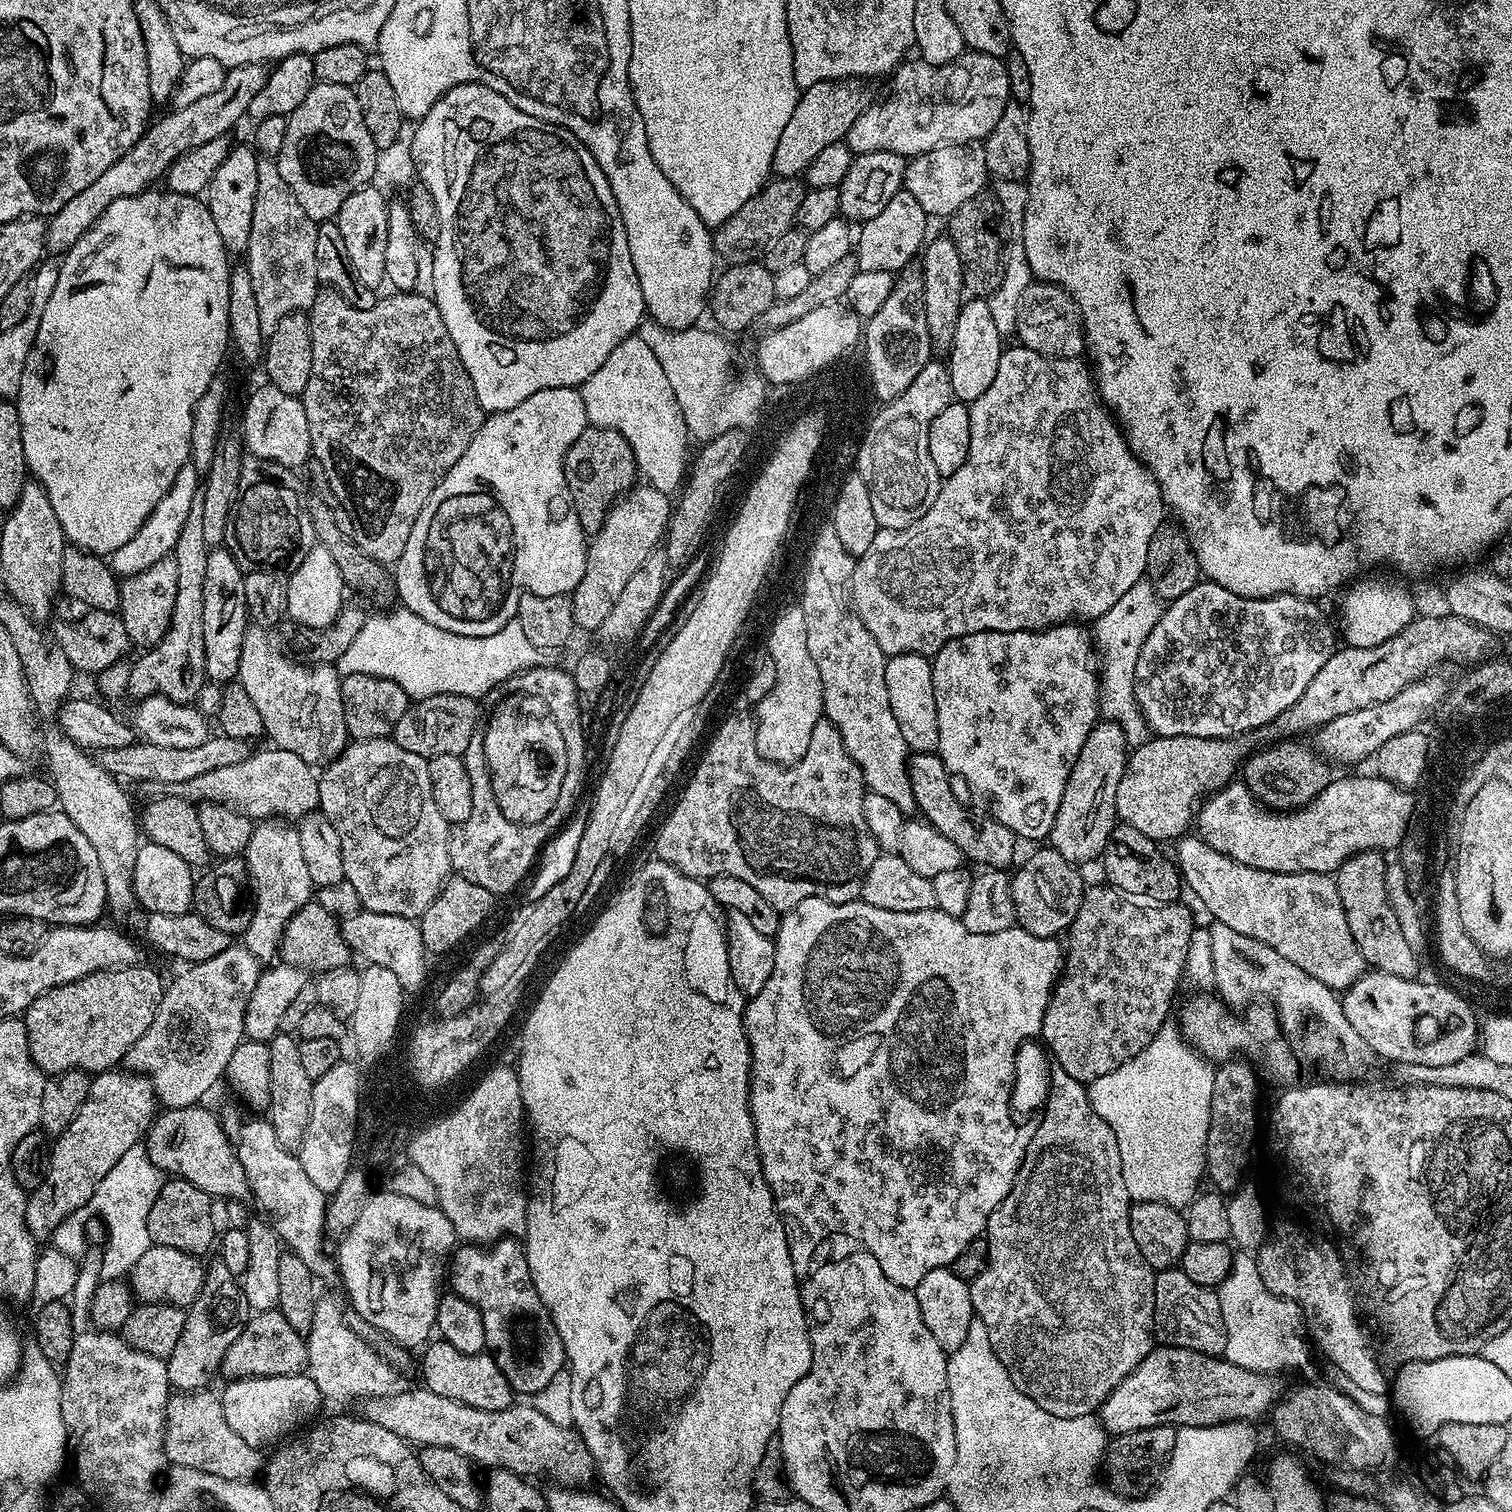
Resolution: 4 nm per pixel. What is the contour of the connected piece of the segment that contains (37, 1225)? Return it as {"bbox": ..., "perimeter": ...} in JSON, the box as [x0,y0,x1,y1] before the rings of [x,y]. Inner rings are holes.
{"bbox":[26,1070,157,1241],"perimeter":[[[109,1070],[91,1077],[88,1100],[65,1132],[55,1137],[42,1186],[26,1202],[26,1226],[37,1241],[47,1241],[68,1215],[87,1203],[122,1154],[145,1139],[157,1112],[156,1092],[147,1076],[128,1070]]]}

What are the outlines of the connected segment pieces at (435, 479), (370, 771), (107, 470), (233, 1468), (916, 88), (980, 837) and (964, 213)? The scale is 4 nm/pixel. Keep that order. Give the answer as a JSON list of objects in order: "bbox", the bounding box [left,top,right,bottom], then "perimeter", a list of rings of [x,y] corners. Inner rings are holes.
[{"bbox":[303,287,486,566],"perimeter":[[[321,287],[316,293],[308,316],[308,329],[312,343],[312,361],[310,362],[310,382],[306,382],[303,394],[306,422],[310,422],[310,442],[315,460],[322,462],[322,470],[326,470],[326,478],[330,478],[330,490],[338,494],[342,506],[350,510],[352,515],[352,532],[356,545],[370,558],[385,566],[395,565],[400,559],[402,550],[406,550],[406,541],[410,538],[410,530],[414,530],[414,522],[418,522],[418,514],[422,514],[422,506],[434,494],[434,490],[442,482],[442,478],[466,454],[466,446],[478,434],[484,425],[486,413],[478,402],[478,394],[474,394],[474,382],[470,382],[470,374],[466,374],[466,366],[462,366],[462,358],[458,358],[458,346],[454,346],[454,338],[450,338],[450,330],[446,330],[446,322],[442,322],[442,314],[438,310],[435,299],[431,295],[420,296],[419,291],[396,292],[379,301],[377,307],[370,310],[356,308],[349,297],[343,296],[334,288]]]},{"bbox":[318,736,452,916],"perimeter":[[[387,736],[352,740],[340,757],[319,773],[318,779],[319,811],[323,812],[330,826],[338,830],[344,878],[358,890],[363,907],[378,914],[423,916],[452,872],[448,841],[450,825],[446,818],[442,818],[438,806],[434,806],[428,760],[418,754],[410,754],[410,750],[404,750],[396,740]]]},{"bbox":[14,190,230,557],"perimeter":[[[149,190],[139,192],[137,196],[118,198],[106,206],[106,210],[92,224],[92,229],[59,261],[60,273],[58,286],[46,302],[46,311],[42,313],[41,326],[37,338],[26,358],[22,373],[21,388],[14,403],[22,426],[22,450],[26,454],[28,471],[35,483],[41,484],[54,506],[54,514],[64,531],[65,541],[77,548],[85,548],[98,556],[107,557],[118,546],[126,546],[134,534],[146,522],[146,518],[162,502],[166,490],[178,478],[178,470],[189,463],[192,450],[190,426],[192,411],[202,398],[206,386],[221,371],[224,351],[229,351],[228,307],[230,306],[230,252],[222,242],[218,229],[214,226],[207,203],[203,199],[195,200],[192,194],[174,194],[167,190]]]},{"bbox":[164,1390,266,1482],"perimeter":[[[212,1390],[176,1394],[169,1399],[164,1419],[164,1455],[169,1465],[186,1466],[227,1480],[249,1482],[261,1475],[266,1463],[261,1449],[250,1446],[250,1442],[234,1434],[230,1422],[226,1422],[220,1396]]]},{"bbox":[846,50,1011,158],"perimeter":[[[965,50],[950,64],[925,64],[919,58],[912,59],[901,63],[891,73],[892,89],[889,90],[888,97],[881,104],[869,103],[864,113],[854,122],[846,137],[846,143],[853,153],[893,152],[911,158],[920,156],[923,152],[932,152],[935,148],[983,142],[994,130],[1011,99],[1010,78],[999,57]]]},{"bbox":[908,752,1016,870],"perimeter":[[[917,752],[908,761],[910,786],[914,790],[914,800],[919,815],[932,825],[938,834],[950,838],[954,846],[958,846],[965,861],[973,860],[988,870],[1004,870],[1016,856],[1016,836],[1007,828],[1007,823],[999,819],[975,820],[964,809],[962,801],[956,797],[952,789],[953,777],[944,765],[944,759],[936,752]],[[1000,823],[1000,824],[999,824]],[[1005,824],[1005,825],[1004,825]]]},{"bbox":[946,194,1005,298],"perimeter":[[[981,194],[970,198],[970,202],[958,206],[958,210],[954,210],[952,216],[947,217],[946,228],[947,235],[952,237],[954,246],[958,246],[958,254],[962,258],[962,274],[964,275],[964,291],[976,298],[987,298],[991,296],[994,290],[998,290],[998,286],[1004,277],[1005,257],[1002,255],[1002,244],[1000,248],[1000,236],[996,233],[996,212],[998,216],[998,200],[994,195]]]}]

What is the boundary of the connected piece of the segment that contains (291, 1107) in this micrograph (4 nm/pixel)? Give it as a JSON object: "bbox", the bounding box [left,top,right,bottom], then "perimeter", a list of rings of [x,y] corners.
{"bbox":[266,1034,314,1150],"perimeter":[[[277,1034],[267,1041],[270,1052],[270,1100],[266,1119],[272,1124],[278,1142],[289,1150],[299,1149],[310,1122],[312,1086],[314,1081],[301,1063],[301,1041],[292,1034]]]}

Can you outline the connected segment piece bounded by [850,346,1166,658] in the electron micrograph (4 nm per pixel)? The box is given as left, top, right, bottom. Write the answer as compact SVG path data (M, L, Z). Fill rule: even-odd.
M1023 346L1015 347L1005 347L1001 351L994 382L990 382L982 398L970 405L970 450L966 454L966 462L962 462L962 467L954 470L954 474L941 483L940 492L934 498L934 506L930 506L930 510L926 510L926 514L922 514L922 518L918 518L918 522L908 528L881 528L874 534L870 550L866 550L866 554L856 560L850 589L852 607L862 618L866 630L874 634L874 642L878 642L885 657L913 652L931 658L938 650L942 650L942 646L946 646L946 642L975 632L1038 632L1042 628L1052 628L1056 624L1084 618L1080 616L1097 618L1111 610L1122 594L1126 594L1145 575L1150 538L1154 538L1166 520L1164 495L1160 493L1158 482L1151 470L1132 453L1132 447L1125 440L1119 423L1104 407L1104 401L1096 390L1093 373L1083 359L1054 358Z

